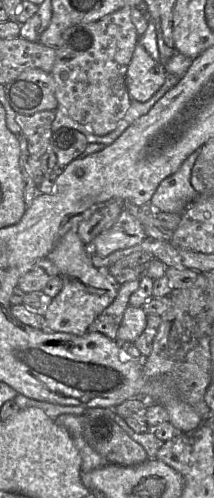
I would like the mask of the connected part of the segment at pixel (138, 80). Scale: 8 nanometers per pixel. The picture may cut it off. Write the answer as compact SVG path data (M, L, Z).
M137 44L126 72L126 87L131 100L148 101L163 85L167 72L162 62L155 61Z

